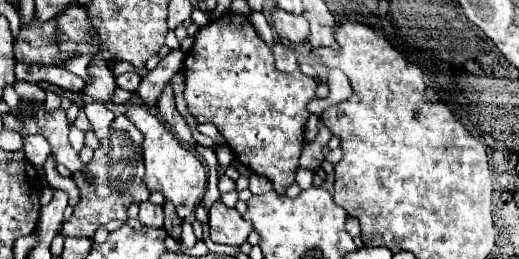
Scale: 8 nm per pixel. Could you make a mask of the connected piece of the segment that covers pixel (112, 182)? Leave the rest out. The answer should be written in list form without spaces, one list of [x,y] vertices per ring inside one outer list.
[[[119,115],[115,117],[111,125],[111,135],[101,141],[101,147],[95,151],[91,163],[87,165],[89,171],[95,177],[95,183],[89,185],[81,177],[77,179],[77,185],[81,189],[81,201],[73,209],[73,217],[63,223],[63,237],[87,237],[91,239],[93,233],[101,227],[107,225],[111,219],[127,219],[127,207],[131,203],[143,203],[149,199],[151,191],[143,183],[143,159],[141,159],[141,141],[143,135],[137,131],[137,127],[125,117]]]

